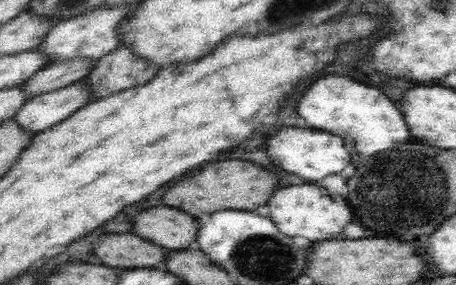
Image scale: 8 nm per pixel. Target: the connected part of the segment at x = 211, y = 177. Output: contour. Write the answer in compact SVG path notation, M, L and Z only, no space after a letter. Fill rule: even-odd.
M245 160L213 162L201 168L197 174L179 178L161 196L161 202L191 217L197 216L197 220L199 218L205 220L205 216L208 220L211 212L217 210L253 210L259 204L267 204L267 198L273 194L275 184L277 184L275 176L271 172L257 168L253 162L245 162Z

